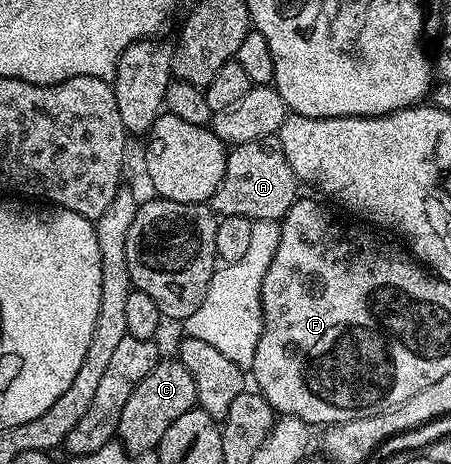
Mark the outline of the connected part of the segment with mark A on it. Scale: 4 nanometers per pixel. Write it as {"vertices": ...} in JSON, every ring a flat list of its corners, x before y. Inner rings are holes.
{"vertices":[[277,140,253,141,233,146,226,154,224,179,209,199,209,206,219,218,246,217,252,222,277,221,292,207,299,196,300,182]]}

